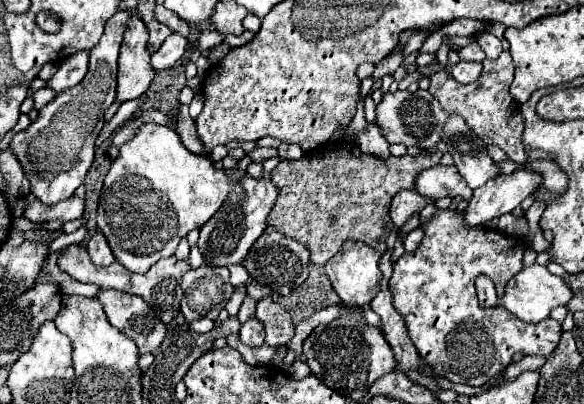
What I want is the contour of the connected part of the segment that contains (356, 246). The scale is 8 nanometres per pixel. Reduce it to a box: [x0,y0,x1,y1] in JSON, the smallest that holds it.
[325,240,381,306]

